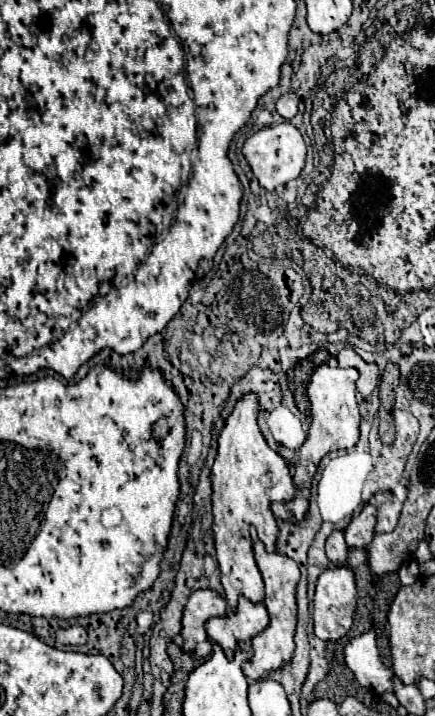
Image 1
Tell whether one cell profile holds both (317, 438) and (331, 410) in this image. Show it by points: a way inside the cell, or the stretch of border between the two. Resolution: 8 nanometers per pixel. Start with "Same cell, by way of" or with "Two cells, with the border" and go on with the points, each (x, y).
Same cell, by way of (316, 422)

